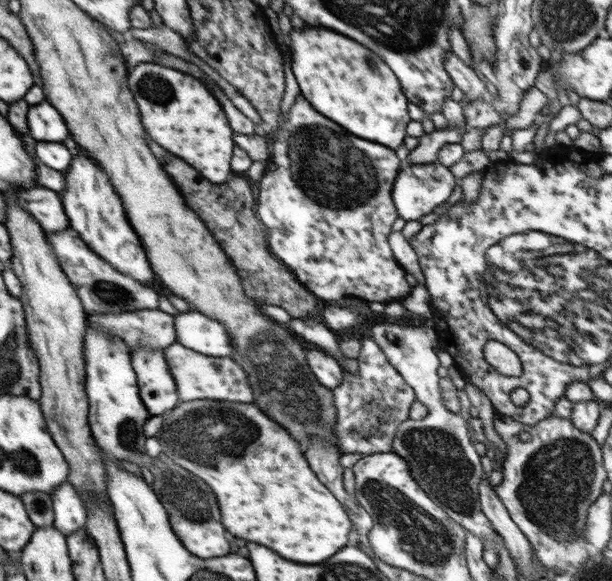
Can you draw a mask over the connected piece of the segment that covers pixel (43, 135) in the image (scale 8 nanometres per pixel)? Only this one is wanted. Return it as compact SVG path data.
M46 100L29 107L27 115L29 136L38 141L63 143L70 136L61 113Z

